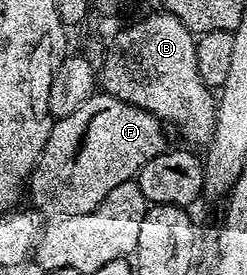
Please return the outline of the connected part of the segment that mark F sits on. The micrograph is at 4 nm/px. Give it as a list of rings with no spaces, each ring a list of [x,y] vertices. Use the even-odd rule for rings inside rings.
[[[92,94],[74,113],[61,115],[53,122],[52,132],[26,184],[27,194],[32,194],[31,206],[44,217],[90,213],[115,187],[133,182],[143,167],[165,152],[164,127],[161,119],[146,109],[124,103],[113,95]]]

